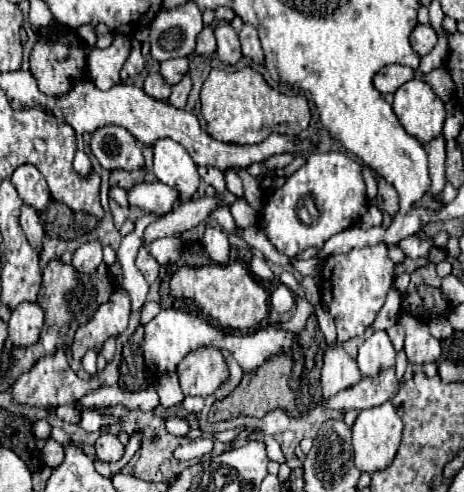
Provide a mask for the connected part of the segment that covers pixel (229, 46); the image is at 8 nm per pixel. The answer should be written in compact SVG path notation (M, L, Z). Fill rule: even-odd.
M221 24L215 28L215 36L217 36L217 54L219 60L223 64L237 64L241 60L241 46L239 46L239 38L237 32L231 28L231 24Z

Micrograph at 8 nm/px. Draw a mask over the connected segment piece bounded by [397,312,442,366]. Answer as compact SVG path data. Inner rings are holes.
M401 312L397 324L405 330L404 352L409 358L409 362L415 364L425 364L425 362L437 362L441 356L441 341L435 340L429 334L429 328L423 320Z

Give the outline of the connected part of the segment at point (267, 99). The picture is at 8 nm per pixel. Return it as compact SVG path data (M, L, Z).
M213 68L201 88L201 114L207 122L207 134L227 144L259 144L269 134L299 136L311 122L305 96L285 96L273 90L253 68L227 72Z

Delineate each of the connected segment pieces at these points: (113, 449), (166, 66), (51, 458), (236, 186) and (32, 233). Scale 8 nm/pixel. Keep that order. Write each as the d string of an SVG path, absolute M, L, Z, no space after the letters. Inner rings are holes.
M103 432L101 438L95 442L95 450L97 450L97 458L101 462L117 462L121 460L123 452L125 452L125 446L119 442L119 438L115 434L109 434L109 432Z
M177 58L177 60L167 60L161 62L161 76L169 86L175 86L185 74L189 72L187 58Z
M49 438L49 440L45 442L43 450L41 450L41 460L43 460L47 466L57 468L57 466L63 462L63 458L65 458L65 448L63 448L63 444L59 444L59 442L55 442L53 438Z
M234 169L225 172L225 181L228 190L238 198L243 198L243 183Z
M27 204L21 208L21 226L23 226L23 232L25 232L31 248L37 254L41 254L41 250L43 250L43 226L39 222L37 212Z

